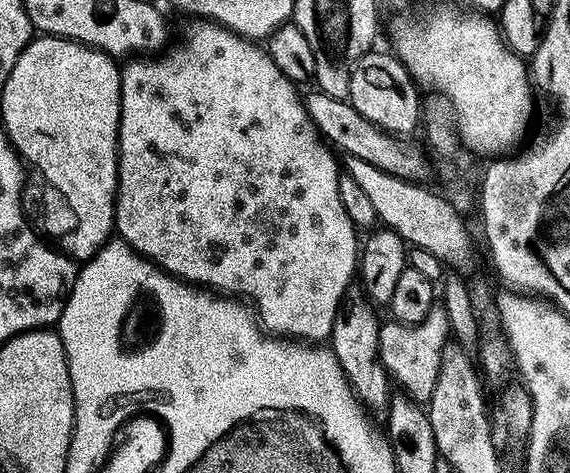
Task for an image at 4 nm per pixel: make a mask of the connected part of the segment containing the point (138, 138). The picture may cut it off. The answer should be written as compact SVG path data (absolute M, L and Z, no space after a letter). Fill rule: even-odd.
M194 18L189 22L191 24L187 26L182 41L174 49L171 47L161 54L130 58L121 65L118 197L114 199L117 235L132 250L171 276L230 298L245 298L256 309L257 319L267 333L279 338L293 338L298 342L329 341L330 331L348 295L350 279L355 279L360 259L359 233L348 218L348 210L344 210L344 202L340 202L339 161L338 164L334 161L335 153L331 145L323 141L310 120L299 85L289 80L280 66L272 62L269 51L261 43L248 40L223 24L215 24L210 20Z

